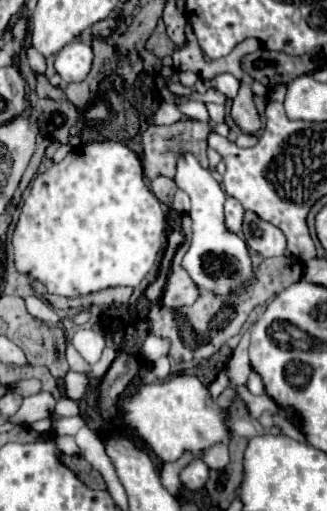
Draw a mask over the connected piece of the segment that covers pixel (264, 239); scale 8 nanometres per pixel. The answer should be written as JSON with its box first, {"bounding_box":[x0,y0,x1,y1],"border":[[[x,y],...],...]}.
{"bounding_box":[243,211,287,257],"border":[[[253,211],[245,213],[243,235],[247,245],[263,257],[277,257],[287,251],[287,239],[283,231],[257,217]]]}

